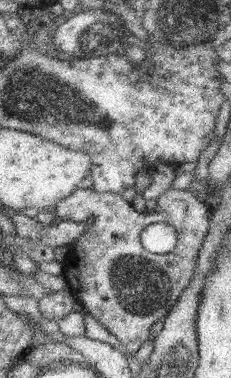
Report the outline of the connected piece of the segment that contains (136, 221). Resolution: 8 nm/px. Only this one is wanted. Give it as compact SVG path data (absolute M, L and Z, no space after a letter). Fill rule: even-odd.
M77 188L69 197L61 200L55 207L57 220L75 220L86 222L91 219L92 224L73 243L66 255L66 261L71 262L71 276L65 273L68 286L72 289L77 300L77 307L85 307L87 312L101 322L105 329L121 342L127 353L135 355L143 344L151 337L151 327L162 321L169 310L173 309L184 290L187 290L193 276L196 275L197 258L204 237L210 228L210 206L199 201L196 193L186 190L169 188L157 199L158 206L154 210L136 211L129 201L117 193L99 193L90 188ZM151 223L168 223L178 233L178 240L173 251L163 255L147 251L140 242L141 232Z

